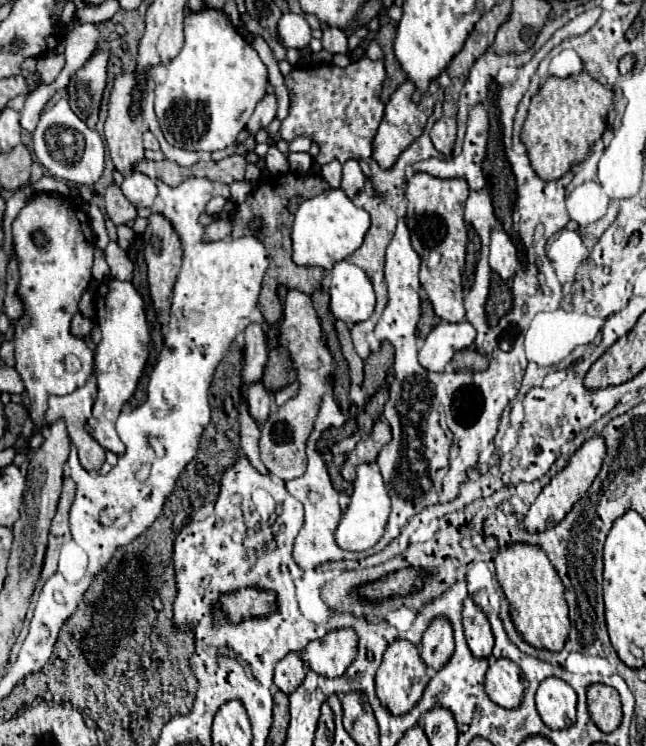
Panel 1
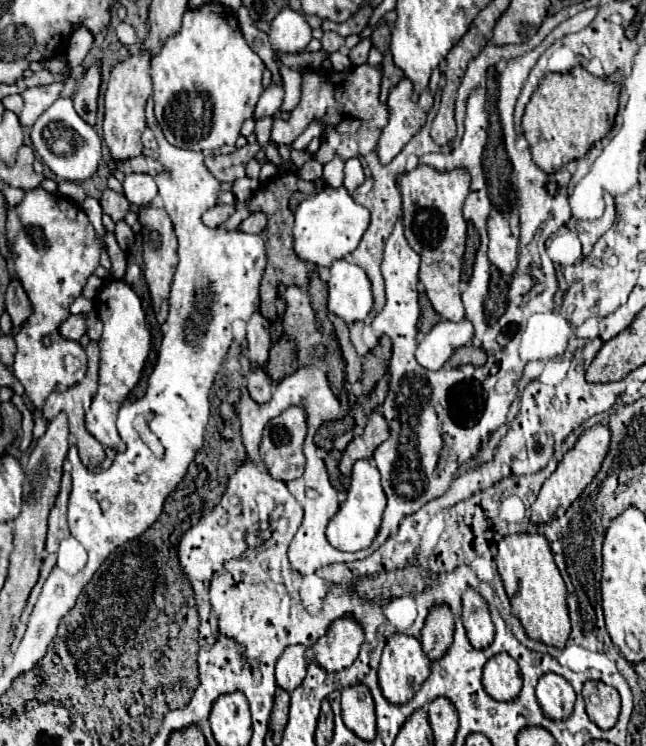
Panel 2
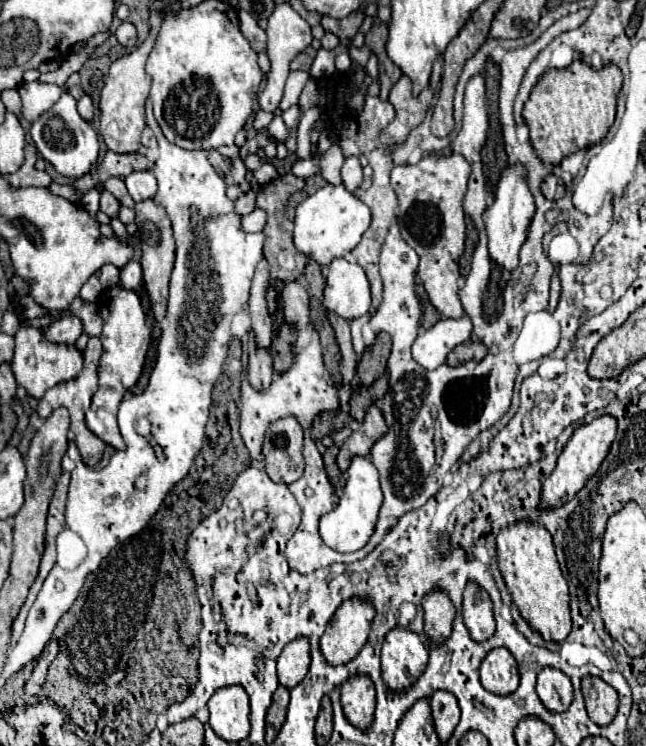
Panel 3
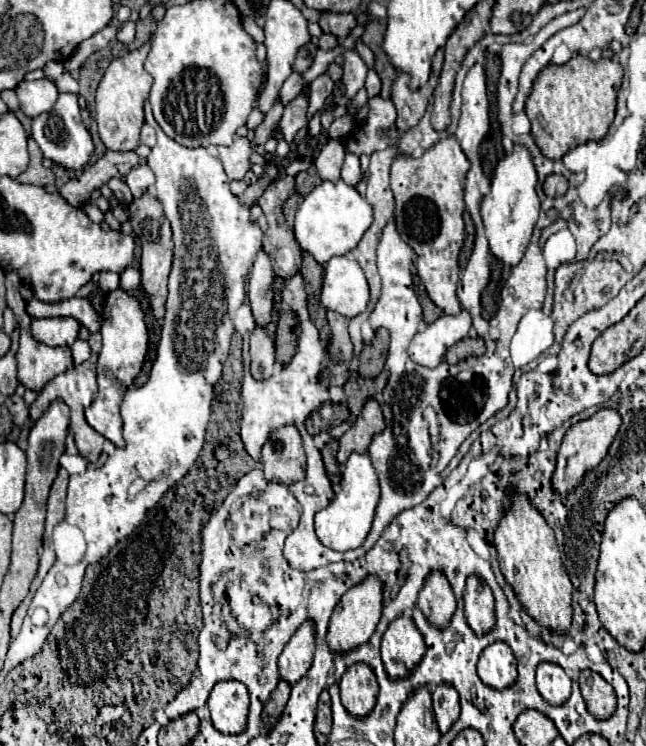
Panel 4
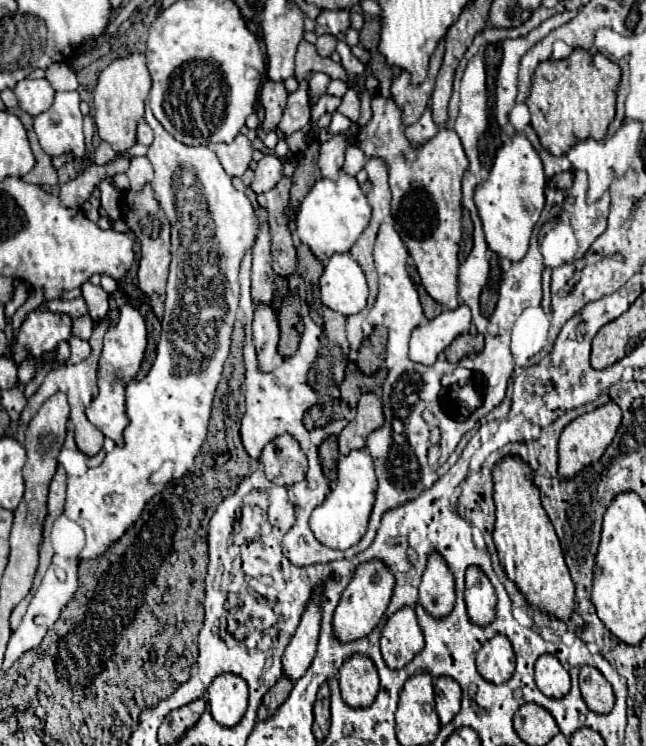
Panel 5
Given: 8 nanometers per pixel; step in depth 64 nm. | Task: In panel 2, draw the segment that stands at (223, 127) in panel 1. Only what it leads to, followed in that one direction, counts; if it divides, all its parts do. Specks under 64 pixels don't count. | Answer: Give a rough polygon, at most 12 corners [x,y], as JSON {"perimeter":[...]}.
{"perimeter":[[218,2],[152,58],[172,146],[234,144],[264,62]]}

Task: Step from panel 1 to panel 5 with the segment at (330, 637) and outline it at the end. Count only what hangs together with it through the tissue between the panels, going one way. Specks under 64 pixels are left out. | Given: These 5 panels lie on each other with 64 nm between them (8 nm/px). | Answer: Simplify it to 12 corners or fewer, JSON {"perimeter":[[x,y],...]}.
{"perimeter":[[358,566],[336,606],[334,636],[366,638],[386,612],[394,578]]}

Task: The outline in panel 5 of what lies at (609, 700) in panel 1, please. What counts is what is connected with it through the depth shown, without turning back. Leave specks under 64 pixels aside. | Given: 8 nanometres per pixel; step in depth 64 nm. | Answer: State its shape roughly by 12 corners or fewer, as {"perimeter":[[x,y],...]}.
{"perimeter":[[592,666],[580,668],[580,690],[596,714],[614,708],[614,690]]}

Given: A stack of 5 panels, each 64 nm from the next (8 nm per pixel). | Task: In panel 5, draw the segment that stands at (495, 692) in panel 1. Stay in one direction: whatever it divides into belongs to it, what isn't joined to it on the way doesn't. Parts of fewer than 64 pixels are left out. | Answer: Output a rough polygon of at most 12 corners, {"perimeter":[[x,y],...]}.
{"perimeter":[[498,634],[476,654],[492,684],[508,682],[516,666],[508,638]]}

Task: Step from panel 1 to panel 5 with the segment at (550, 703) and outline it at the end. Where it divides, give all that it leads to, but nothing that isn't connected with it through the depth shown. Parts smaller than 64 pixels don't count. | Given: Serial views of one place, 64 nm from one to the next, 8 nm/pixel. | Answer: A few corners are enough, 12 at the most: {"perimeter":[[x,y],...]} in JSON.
{"perimeter":[[556,656],[536,660],[536,686],[548,698],[570,692],[568,670]]}

